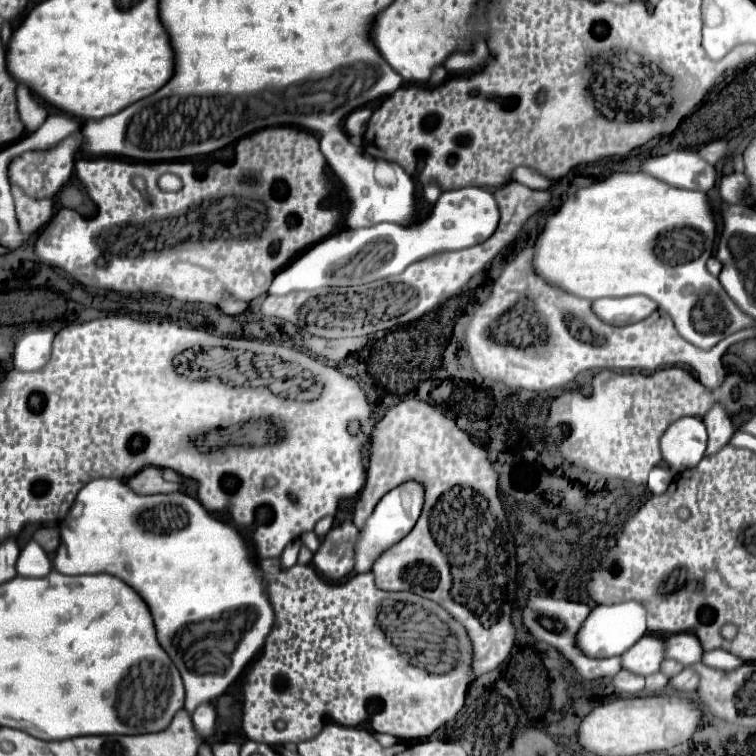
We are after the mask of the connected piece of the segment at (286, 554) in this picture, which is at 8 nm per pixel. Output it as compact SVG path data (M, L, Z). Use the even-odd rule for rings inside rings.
M295 539L291 543L287 543L287 547L283 549L283 555L281 555L281 561L283 561L283 567L291 567L297 563L297 553L299 553L299 547L301 547L301 539Z

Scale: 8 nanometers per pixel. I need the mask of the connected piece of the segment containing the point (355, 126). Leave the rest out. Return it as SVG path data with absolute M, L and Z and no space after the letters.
M367 107L355 109L355 111L349 113L347 119L345 119L345 131L347 131L347 133L359 133L359 135L363 135L369 117L371 117L371 109L367 109Z

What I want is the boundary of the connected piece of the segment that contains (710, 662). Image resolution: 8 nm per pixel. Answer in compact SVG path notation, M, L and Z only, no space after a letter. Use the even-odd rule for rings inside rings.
M713 649L713 651L703 653L701 663L705 663L707 667L713 667L713 669L721 669L721 671L733 671L743 665L743 659L739 659L737 655L725 651L725 649Z

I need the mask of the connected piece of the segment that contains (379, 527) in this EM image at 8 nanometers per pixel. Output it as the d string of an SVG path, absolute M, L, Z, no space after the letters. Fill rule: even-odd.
M407 481L395 489L391 489L387 495L381 497L381 501L375 505L373 513L367 517L365 525L359 529L357 541L355 541L355 567L353 573L367 573L371 571L377 557L387 551L391 545L399 543L415 525L419 519L423 507L423 487L415 481Z

